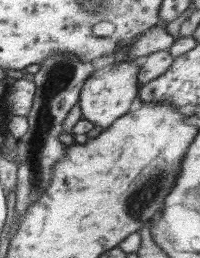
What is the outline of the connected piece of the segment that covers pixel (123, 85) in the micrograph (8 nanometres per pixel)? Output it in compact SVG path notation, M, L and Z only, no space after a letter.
M119 61L107 64L96 70L85 80L80 92L79 106L85 120L90 120L99 128L107 129L115 120L128 114L131 102L137 98L140 85L138 84L138 70L140 62Z

